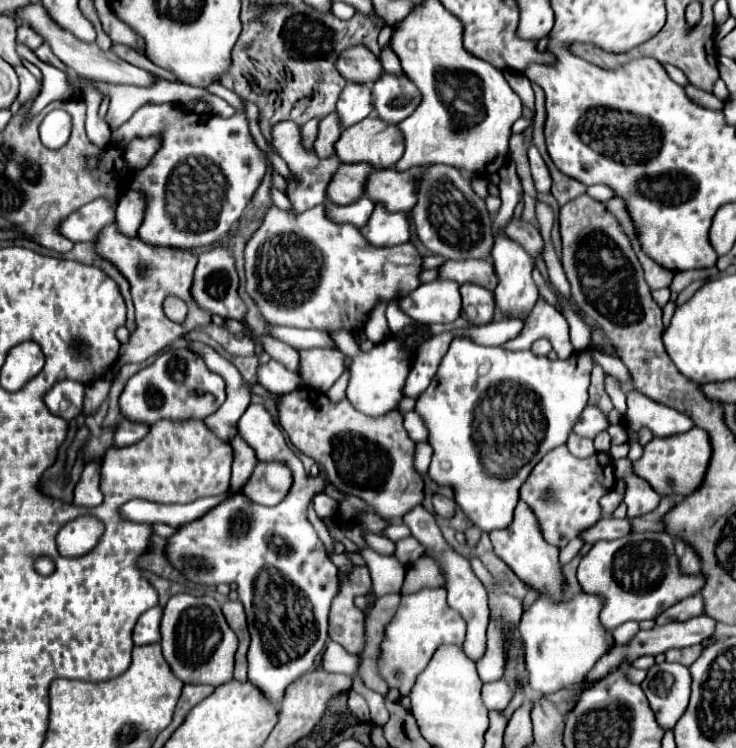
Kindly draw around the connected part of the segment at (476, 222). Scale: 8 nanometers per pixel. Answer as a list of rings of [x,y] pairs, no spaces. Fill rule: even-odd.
[[[426,165],[426,181],[420,185],[418,205],[410,211],[416,225],[418,239],[434,253],[448,259],[466,257],[490,257],[494,245],[492,217],[486,211],[484,201],[472,191],[470,179],[460,169],[450,165]]]

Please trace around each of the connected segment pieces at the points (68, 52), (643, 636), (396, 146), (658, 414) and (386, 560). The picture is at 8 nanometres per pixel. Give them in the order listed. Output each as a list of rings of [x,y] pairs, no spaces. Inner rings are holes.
[[[38,3],[38,5],[24,5],[20,9],[16,9],[12,15],[10,15],[18,25],[26,23],[30,29],[34,29],[50,47],[52,51],[66,63],[68,69],[72,69],[74,73],[78,75],[84,75],[88,79],[94,79],[94,81],[104,81],[104,83],[124,83],[124,85],[138,85],[138,87],[146,87],[146,85],[152,85],[154,83],[154,75],[144,71],[144,69],[138,69],[130,63],[126,63],[124,59],[120,59],[118,55],[114,55],[112,51],[102,51],[98,49],[96,43],[84,43],[80,39],[76,39],[72,33],[60,29],[58,25],[54,25],[52,17],[48,15],[48,11]]]
[[[702,615],[702,617],[690,619],[690,621],[686,621],[686,623],[678,623],[678,621],[676,621],[676,623],[668,623],[668,625],[664,625],[664,627],[658,627],[658,625],[656,625],[656,627],[650,629],[650,631],[638,631],[626,645],[614,643],[614,645],[606,651],[606,655],[600,657],[598,665],[594,665],[594,669],[590,669],[590,673],[586,675],[584,683],[596,683],[596,681],[604,679],[610,671],[616,671],[622,663],[632,663],[634,659],[638,659],[638,657],[642,657],[642,655],[652,655],[652,657],[656,657],[658,653],[666,653],[668,649],[684,649],[684,647],[698,645],[698,643],[702,643],[706,637],[712,635],[714,625],[716,625],[714,619],[710,619],[708,615]]]
[[[366,117],[364,121],[344,129],[336,141],[336,155],[342,163],[374,161],[374,167],[394,167],[404,153],[404,135],[398,125],[390,125],[380,117]]]
[[[634,389],[628,393],[628,421],[634,431],[640,431],[640,427],[650,427],[654,437],[670,437],[674,433],[686,433],[694,427],[694,421],[690,423],[686,413],[650,401]]]
[[[370,547],[362,549],[360,555],[368,563],[368,569],[370,569],[370,575],[372,575],[372,591],[378,597],[388,595],[388,593],[400,593],[406,569],[404,569],[404,565],[398,563],[396,557],[380,555]]]

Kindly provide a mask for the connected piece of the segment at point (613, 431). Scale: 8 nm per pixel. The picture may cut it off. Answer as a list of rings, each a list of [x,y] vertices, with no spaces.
[[[610,425],[607,429],[612,445],[620,445],[628,441],[628,435],[624,427],[620,425]]]

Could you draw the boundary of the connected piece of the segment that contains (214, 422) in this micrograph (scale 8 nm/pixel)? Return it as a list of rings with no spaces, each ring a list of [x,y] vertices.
[[[192,341],[188,345],[188,349],[198,353],[204,359],[204,363],[208,365],[208,369],[218,373],[226,383],[228,397],[226,397],[224,405],[216,413],[212,413],[210,417],[204,419],[204,423],[210,429],[214,429],[214,433],[218,433],[218,437],[222,437],[224,441],[230,441],[236,435],[236,423],[242,417],[242,413],[246,411],[252,392],[276,403],[277,395],[271,394],[258,383],[253,385],[246,383],[242,379],[242,375],[238,373],[238,369],[228,359],[218,355],[212,347],[208,347],[200,341]]]

